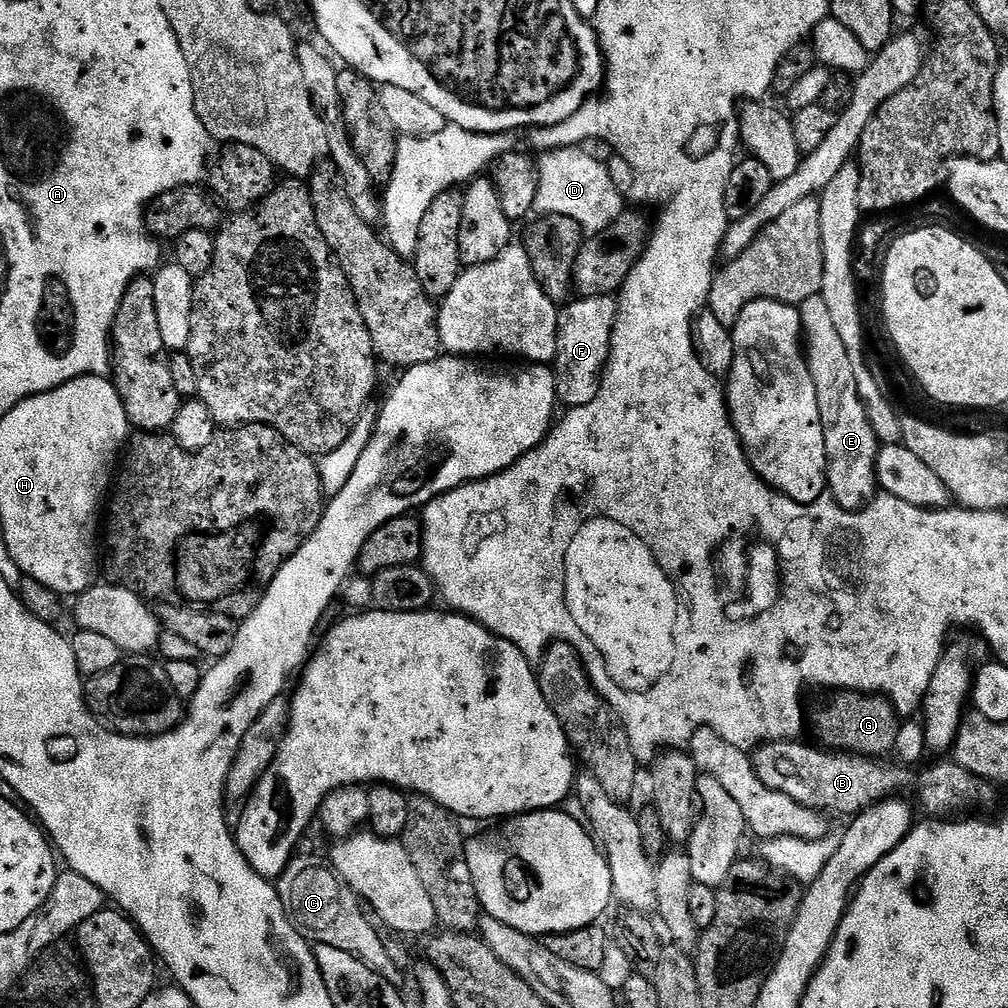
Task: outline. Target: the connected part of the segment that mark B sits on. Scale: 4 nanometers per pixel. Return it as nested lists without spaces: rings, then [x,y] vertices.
[[[796,740],[757,743],[750,752],[754,774],[758,774],[770,790],[778,790],[778,794],[786,794],[786,798],[794,798],[794,802],[824,814],[837,812],[845,818],[858,816],[881,800],[903,793],[900,791],[912,780],[907,767],[896,762],[887,764],[889,761],[884,758],[854,756],[851,752],[821,750],[800,743]]]

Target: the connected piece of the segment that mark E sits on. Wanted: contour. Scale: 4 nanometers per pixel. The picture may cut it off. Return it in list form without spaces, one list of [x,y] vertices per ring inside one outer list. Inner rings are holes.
[[[824,297],[806,298],[798,305],[800,326],[806,337],[806,355],[810,378],[814,378],[814,390],[818,394],[818,410],[822,430],[826,438],[828,455],[827,491],[847,512],[859,512],[866,504],[872,503],[878,492],[876,482],[876,456],[882,447],[876,438],[872,420],[858,394],[854,382],[854,366],[850,366],[850,354],[830,318]]]

